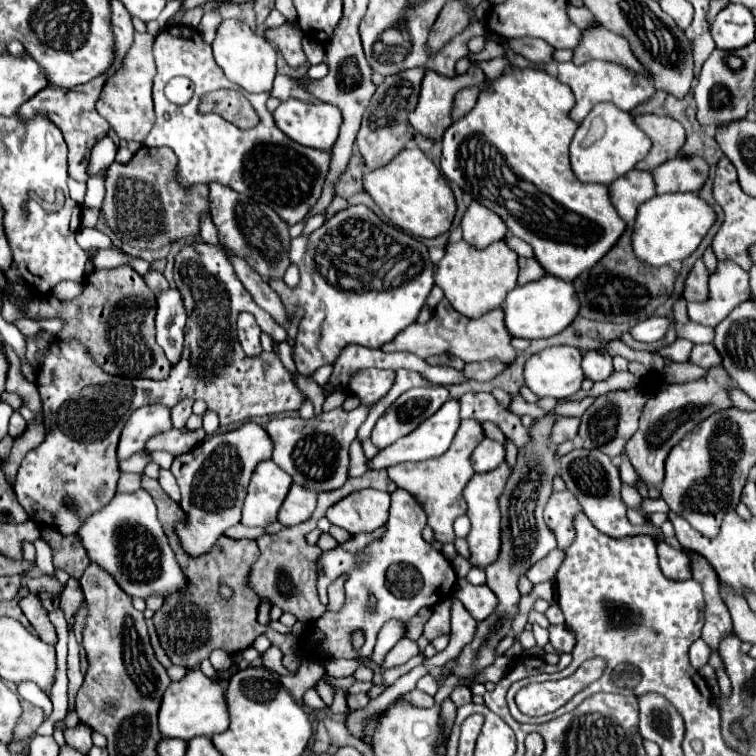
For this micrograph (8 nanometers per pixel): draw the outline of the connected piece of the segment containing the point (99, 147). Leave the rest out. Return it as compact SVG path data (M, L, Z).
M102 138L91 150L91 155L88 162L88 176L100 176L112 162L116 156L116 146L110 138Z

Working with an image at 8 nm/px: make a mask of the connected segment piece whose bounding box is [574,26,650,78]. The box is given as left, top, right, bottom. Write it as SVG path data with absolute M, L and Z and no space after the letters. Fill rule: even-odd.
M596 26L582 32L582 42L574 50L574 64L584 64L588 60L604 60L604 62L616 62L644 78L650 78L650 72L638 62L638 58L632 54L628 42L620 38L618 34L612 34L610 30Z

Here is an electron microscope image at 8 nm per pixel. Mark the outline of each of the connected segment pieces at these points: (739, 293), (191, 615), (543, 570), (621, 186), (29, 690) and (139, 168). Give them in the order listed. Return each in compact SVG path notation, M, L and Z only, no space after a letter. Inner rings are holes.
M718 262L710 276L710 292L704 302L688 302L688 318L704 326L718 326L740 302L750 298L748 272L736 262Z
M142 476L142 488L154 498L154 504L158 508L158 520L164 526L168 540L172 542L176 562L180 564L184 576L188 578L188 588L184 588L180 594L166 596L162 608L156 610L152 616L160 644L166 650L172 664L194 670L204 658L210 656L212 650L220 648L228 654L236 654L236 652L252 646L254 638L258 634L266 632L266 626L258 624L258 620L256 620L256 610L260 606L260 598L248 586L252 564L260 556L258 544L254 540L232 540L228 536L222 536L216 542L214 550L210 550L208 554L204 554L200 558L190 558L182 552L182 548L178 546L176 536L172 532L174 522L182 518L180 506L160 488L158 480ZM220 584L226 584L232 588L232 596L228 600L224 600L220 596Z
M560 548L552 550L552 552L550 552L546 558L542 558L536 566L532 566L532 570L530 570L526 576L530 578L530 582L532 582L532 584L552 580L552 578L556 576L558 568L560 568L560 566L562 566L562 562L564 562L564 556L566 556L566 552L564 552L564 550L560 550Z
M630 170L628 174L620 176L608 186L608 192L612 198L612 206L626 224L634 222L636 210L642 202L656 196L652 174L642 170Z
M25 681L17 686L21 697L41 707L44 710L46 718L52 713L52 702L49 697L33 682Z
M142 146L128 164L114 162L106 170L106 198L100 210L106 214L108 226L124 244L140 250L160 250L176 240L200 236L200 218L210 214L210 188L208 184L200 184L192 186L192 190L184 190L172 174L174 168L176 154L172 150L148 150Z

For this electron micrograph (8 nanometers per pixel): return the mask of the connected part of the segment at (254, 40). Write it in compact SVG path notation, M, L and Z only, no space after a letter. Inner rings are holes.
M224 20L218 26L216 40L212 42L214 50L214 60L226 74L226 78L246 92L270 92L272 82L276 78L276 50L270 42L264 40L264 36L252 32L246 24L240 20Z

